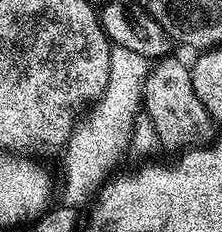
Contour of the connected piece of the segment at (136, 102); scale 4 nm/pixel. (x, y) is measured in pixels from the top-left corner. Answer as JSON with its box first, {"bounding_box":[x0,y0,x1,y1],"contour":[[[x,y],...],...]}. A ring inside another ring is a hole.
{"bounding_box":[60,47,149,210],"contour":[[[114,47],[111,56],[111,72],[104,96],[88,111],[86,118],[73,130],[65,147],[63,157],[63,180],[60,205],[79,210],[94,197],[107,175],[129,149],[134,119],[142,109],[145,93],[145,78],[149,60],[130,49]]]}

